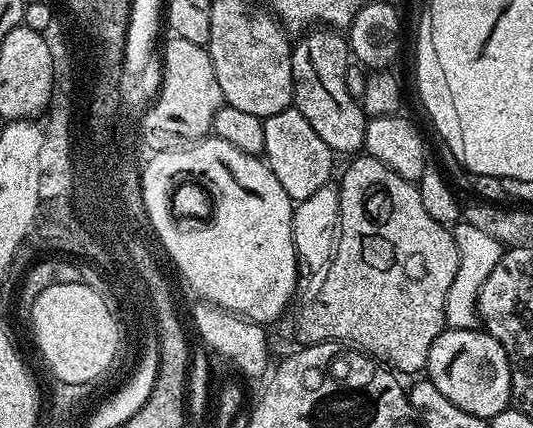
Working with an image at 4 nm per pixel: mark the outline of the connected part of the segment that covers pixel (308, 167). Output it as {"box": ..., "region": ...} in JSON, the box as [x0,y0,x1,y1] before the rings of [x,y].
{"box":[262,107,336,202],"region":[[[292,107],[277,111],[263,118],[263,127],[265,147],[262,156],[273,175],[277,175],[281,187],[285,187],[285,191],[291,196],[292,202],[309,199],[313,191],[332,180],[331,168],[335,165],[334,159],[336,160],[333,150],[327,146],[325,139],[321,139],[321,135],[317,135],[317,131],[313,131],[313,127],[309,127],[309,119],[305,119],[299,109]]]}

